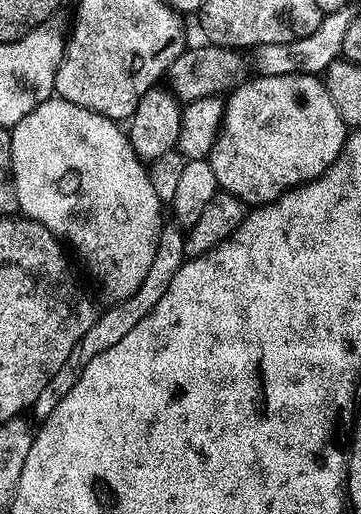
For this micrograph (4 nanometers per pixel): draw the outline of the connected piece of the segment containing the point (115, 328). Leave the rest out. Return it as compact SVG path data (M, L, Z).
M178 226L173 227L163 227L159 232L156 258L152 258L152 266L148 266L148 274L144 277L144 282L140 282L140 290L136 290L136 294L132 294L128 298L111 303L106 306L110 308L104 309L103 312L101 309L95 315L92 326L88 326L88 334L84 334L84 338L80 338L80 342L76 342L76 346L72 346L72 354L68 354L64 366L60 366L60 370L56 370L56 374L52 374L48 386L44 386L40 398L32 409L33 415L45 418L48 414L52 414L52 410L56 410L60 398L64 398L64 394L68 394L68 390L72 390L72 386L76 386L84 366L88 366L88 362L92 362L92 358L96 358L96 354L104 354L104 350L116 346L116 342L120 342L120 338L126 337L134 329L136 322L140 322L140 318L148 315L152 306L156 306L156 302L160 302L160 298L164 298L164 290L168 290L172 278L176 278L176 270L180 270L180 266L188 259L184 250L183 229Z

